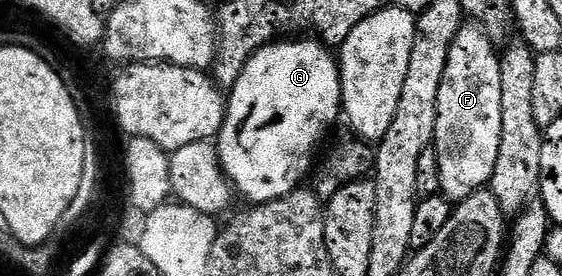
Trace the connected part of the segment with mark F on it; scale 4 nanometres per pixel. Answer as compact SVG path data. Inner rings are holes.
M461 26L460 34L452 42L446 73L438 89L434 152L436 151L436 163L440 166L440 187L445 192L440 191L452 201L463 201L467 195L473 195L475 191L491 184L494 165L498 161L498 149L502 145L501 56L492 42L482 34L479 26L468 26Z

